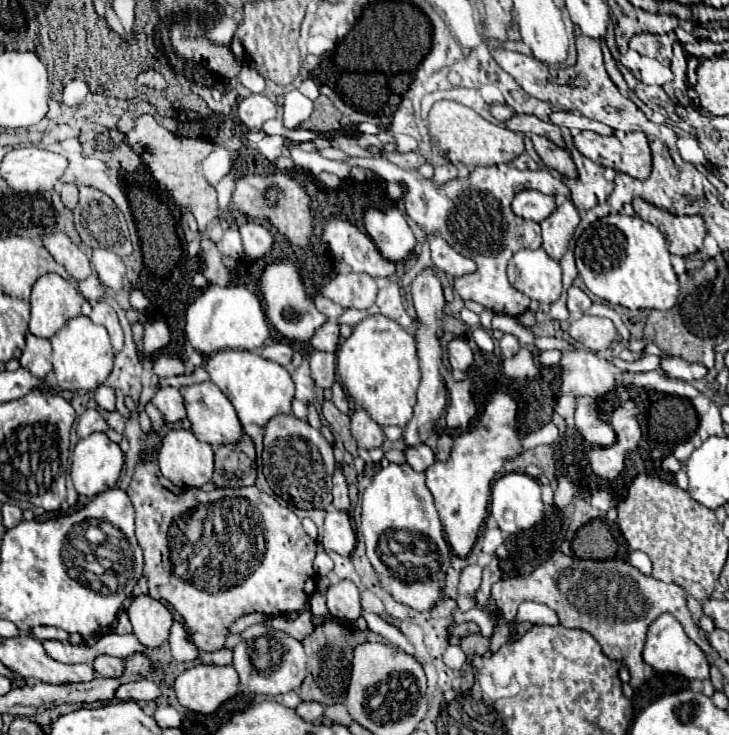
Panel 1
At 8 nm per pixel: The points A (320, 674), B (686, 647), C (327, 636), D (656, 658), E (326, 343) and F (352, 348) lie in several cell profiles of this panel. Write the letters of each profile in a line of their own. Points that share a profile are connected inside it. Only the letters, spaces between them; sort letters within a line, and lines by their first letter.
A C
B D
E
F

